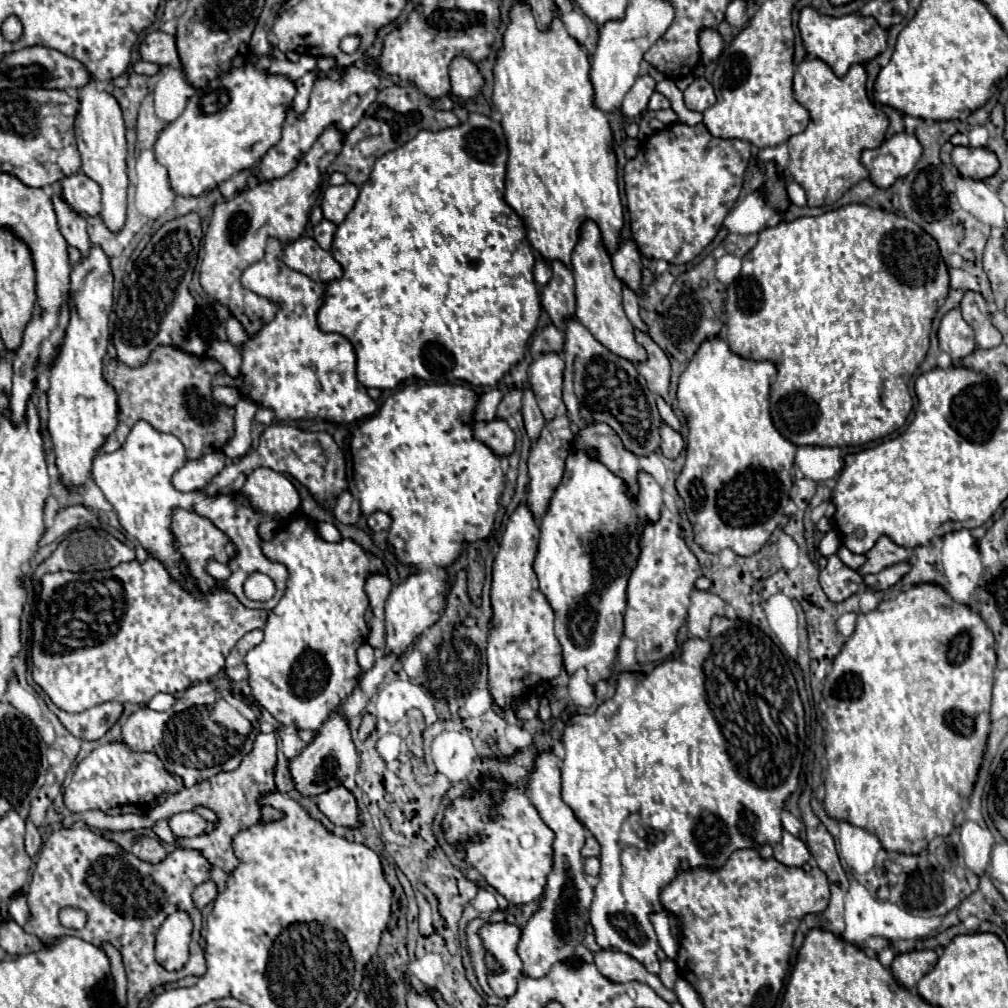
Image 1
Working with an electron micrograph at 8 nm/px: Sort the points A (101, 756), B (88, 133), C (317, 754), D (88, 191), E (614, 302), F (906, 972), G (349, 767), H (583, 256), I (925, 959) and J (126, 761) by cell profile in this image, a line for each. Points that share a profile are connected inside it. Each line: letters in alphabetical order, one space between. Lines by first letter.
A J
B
C G
D
E H
F I

